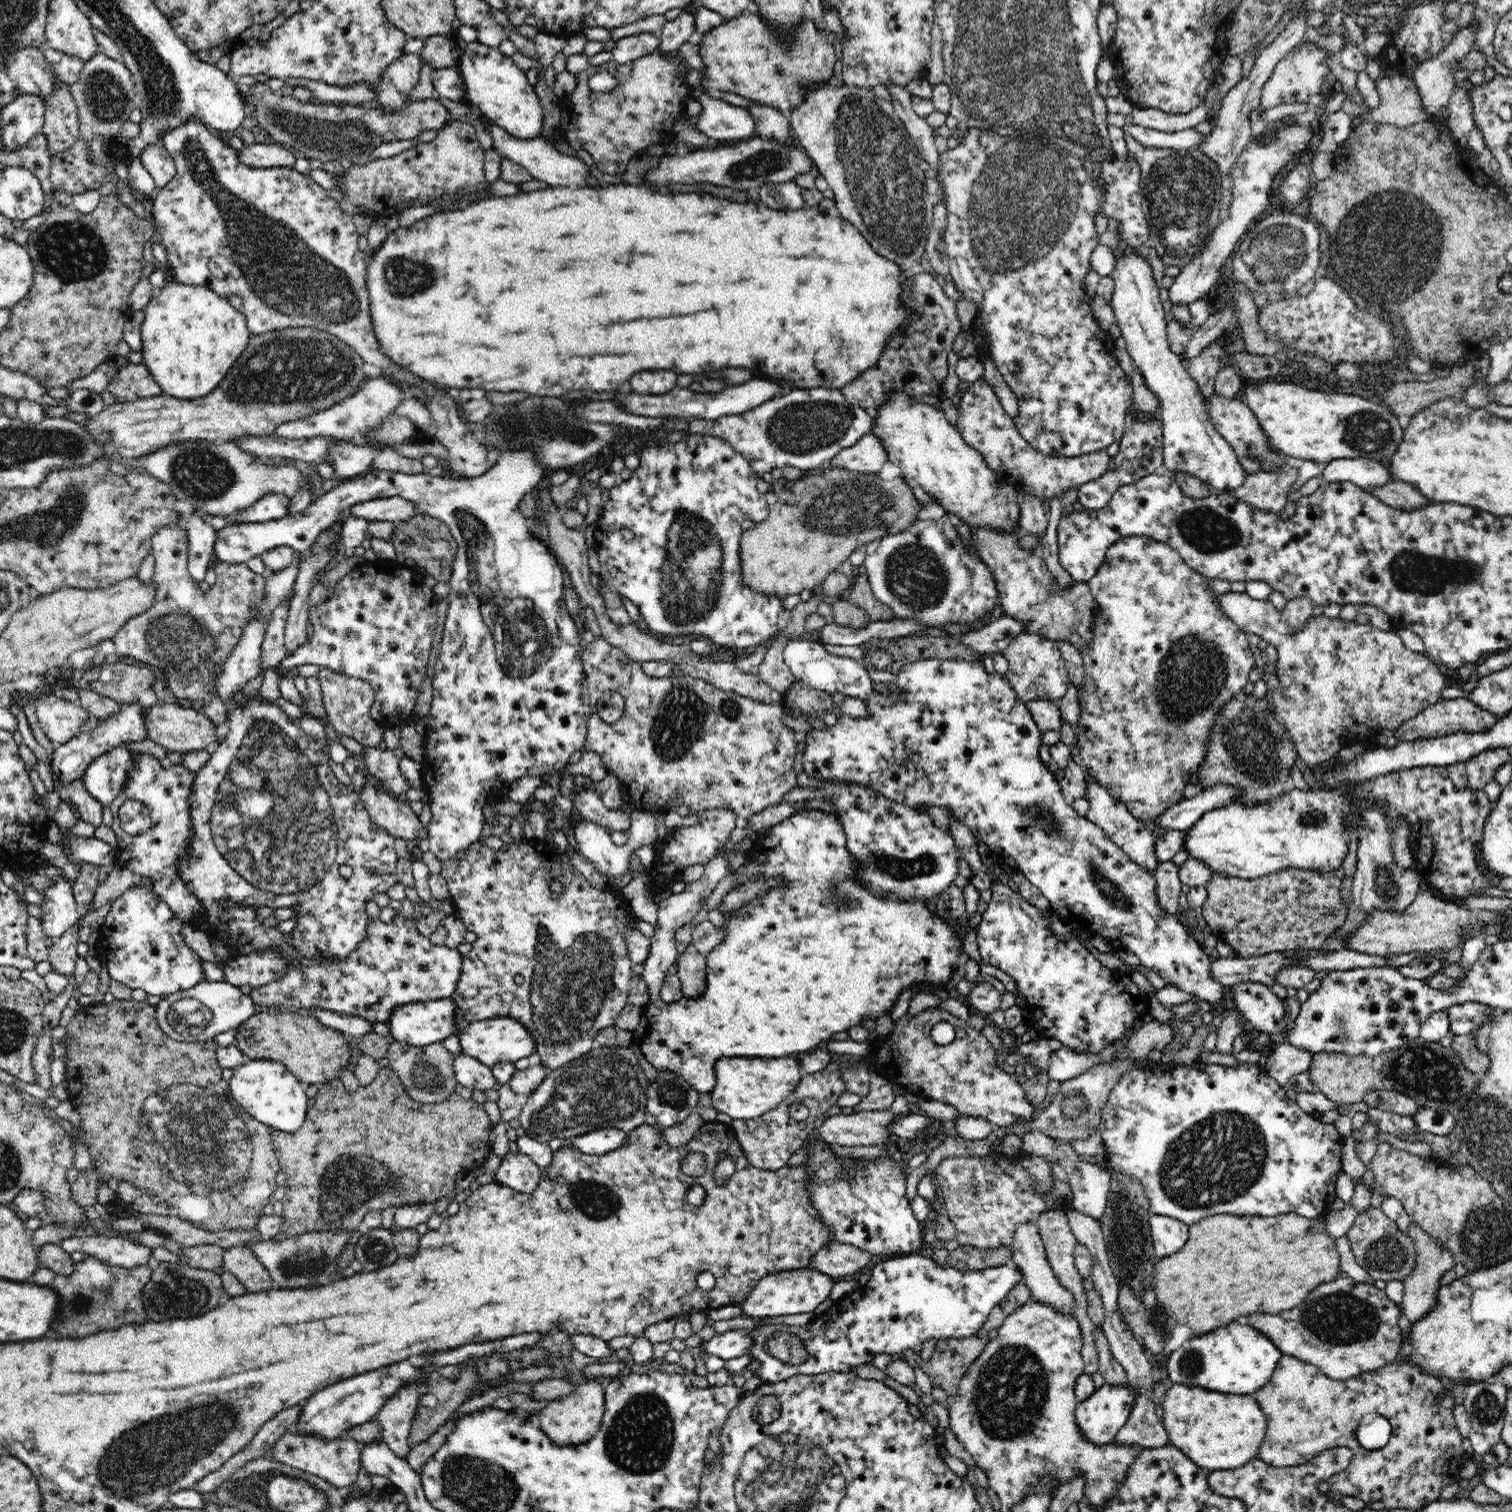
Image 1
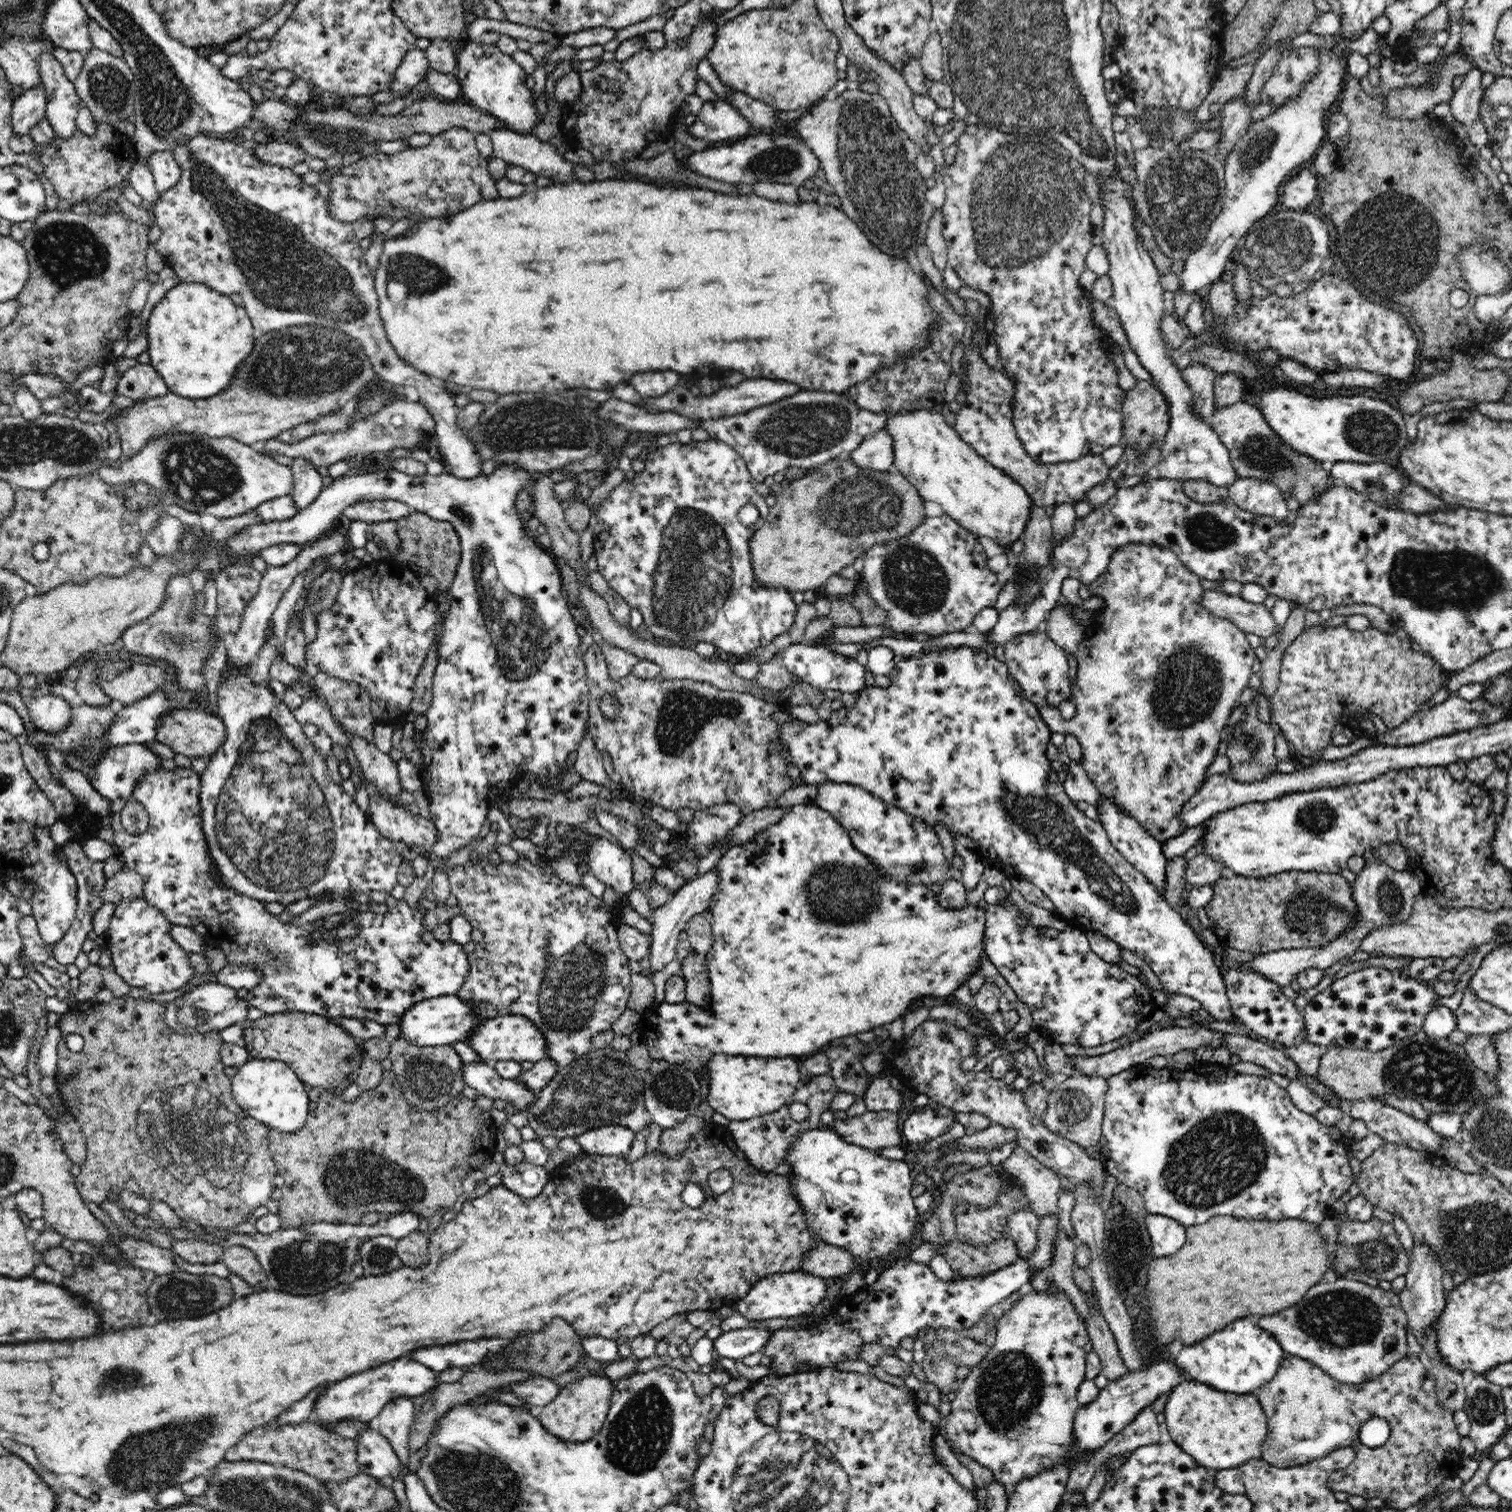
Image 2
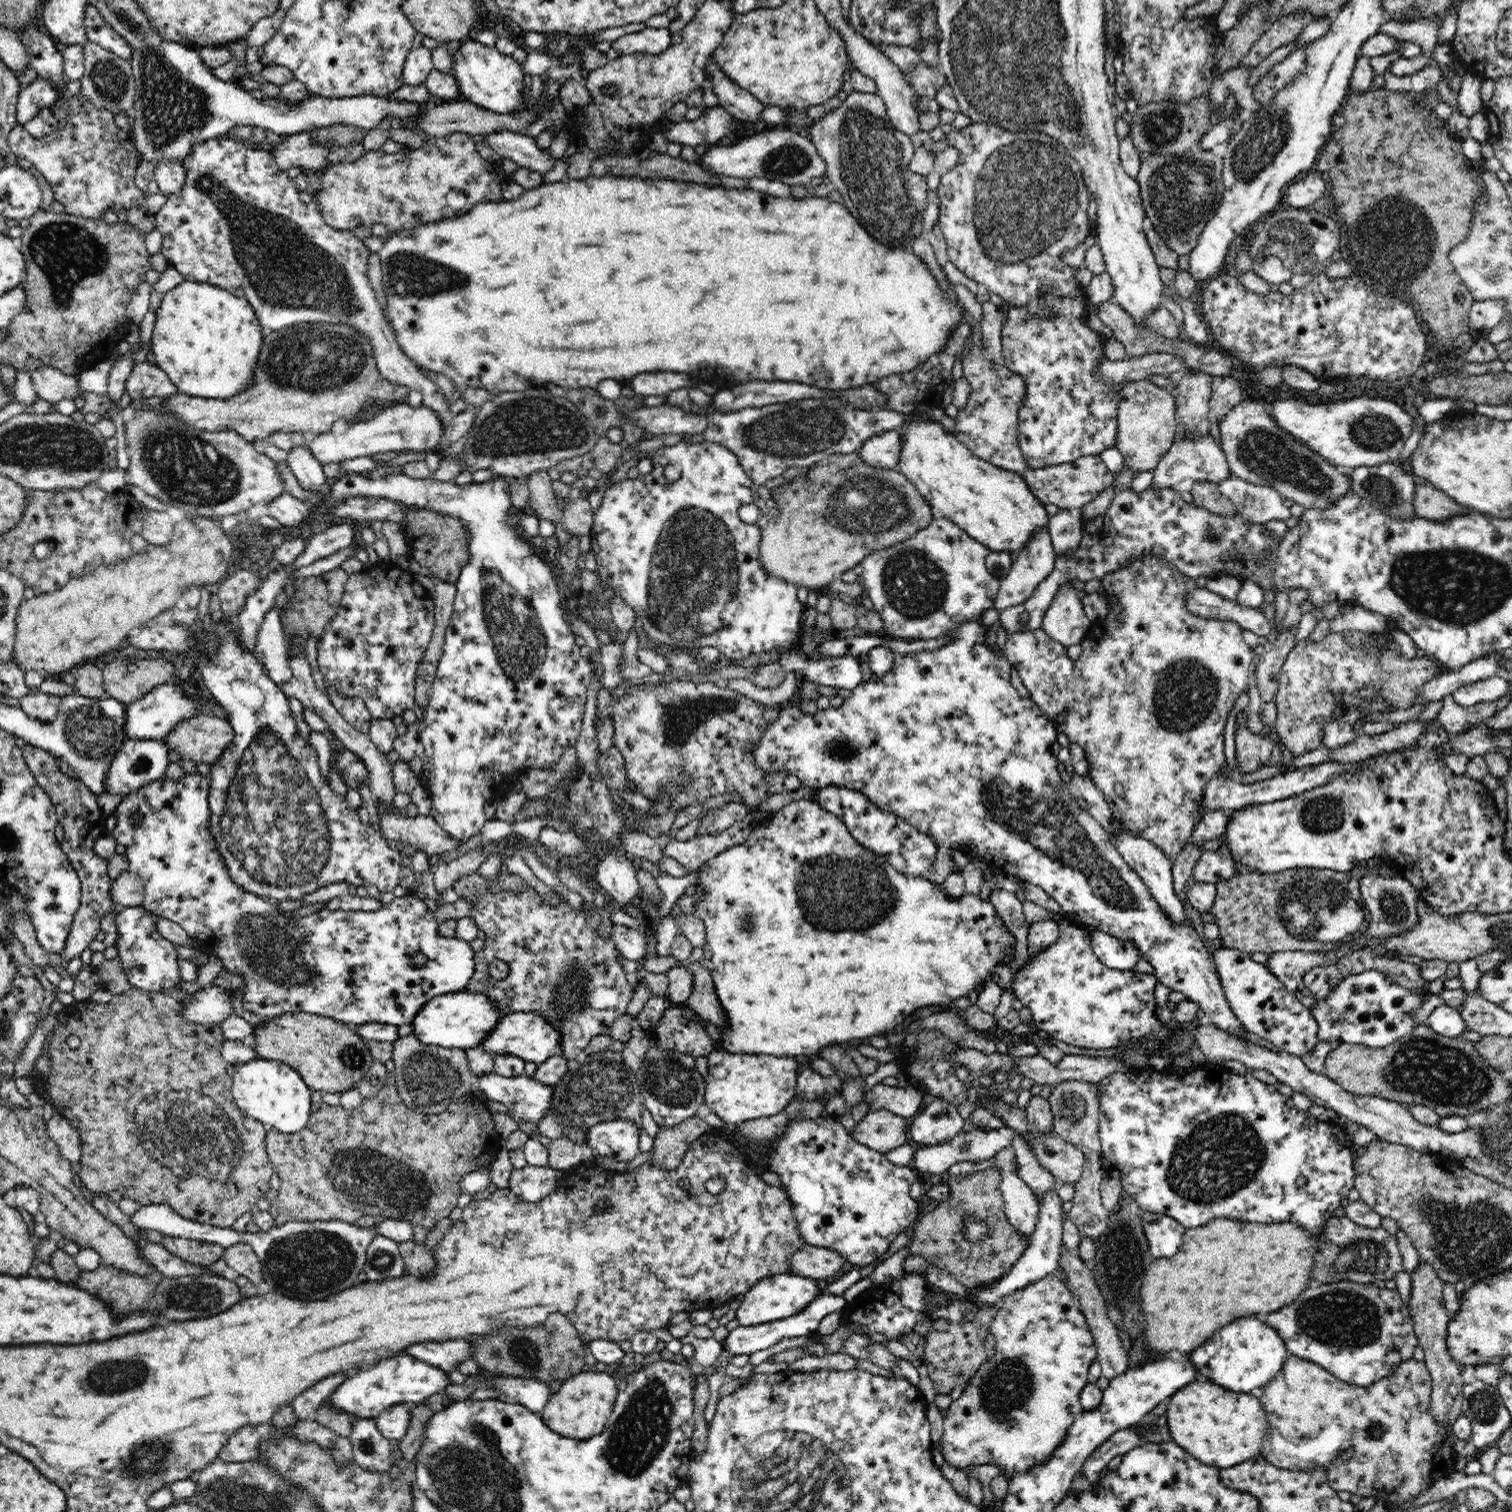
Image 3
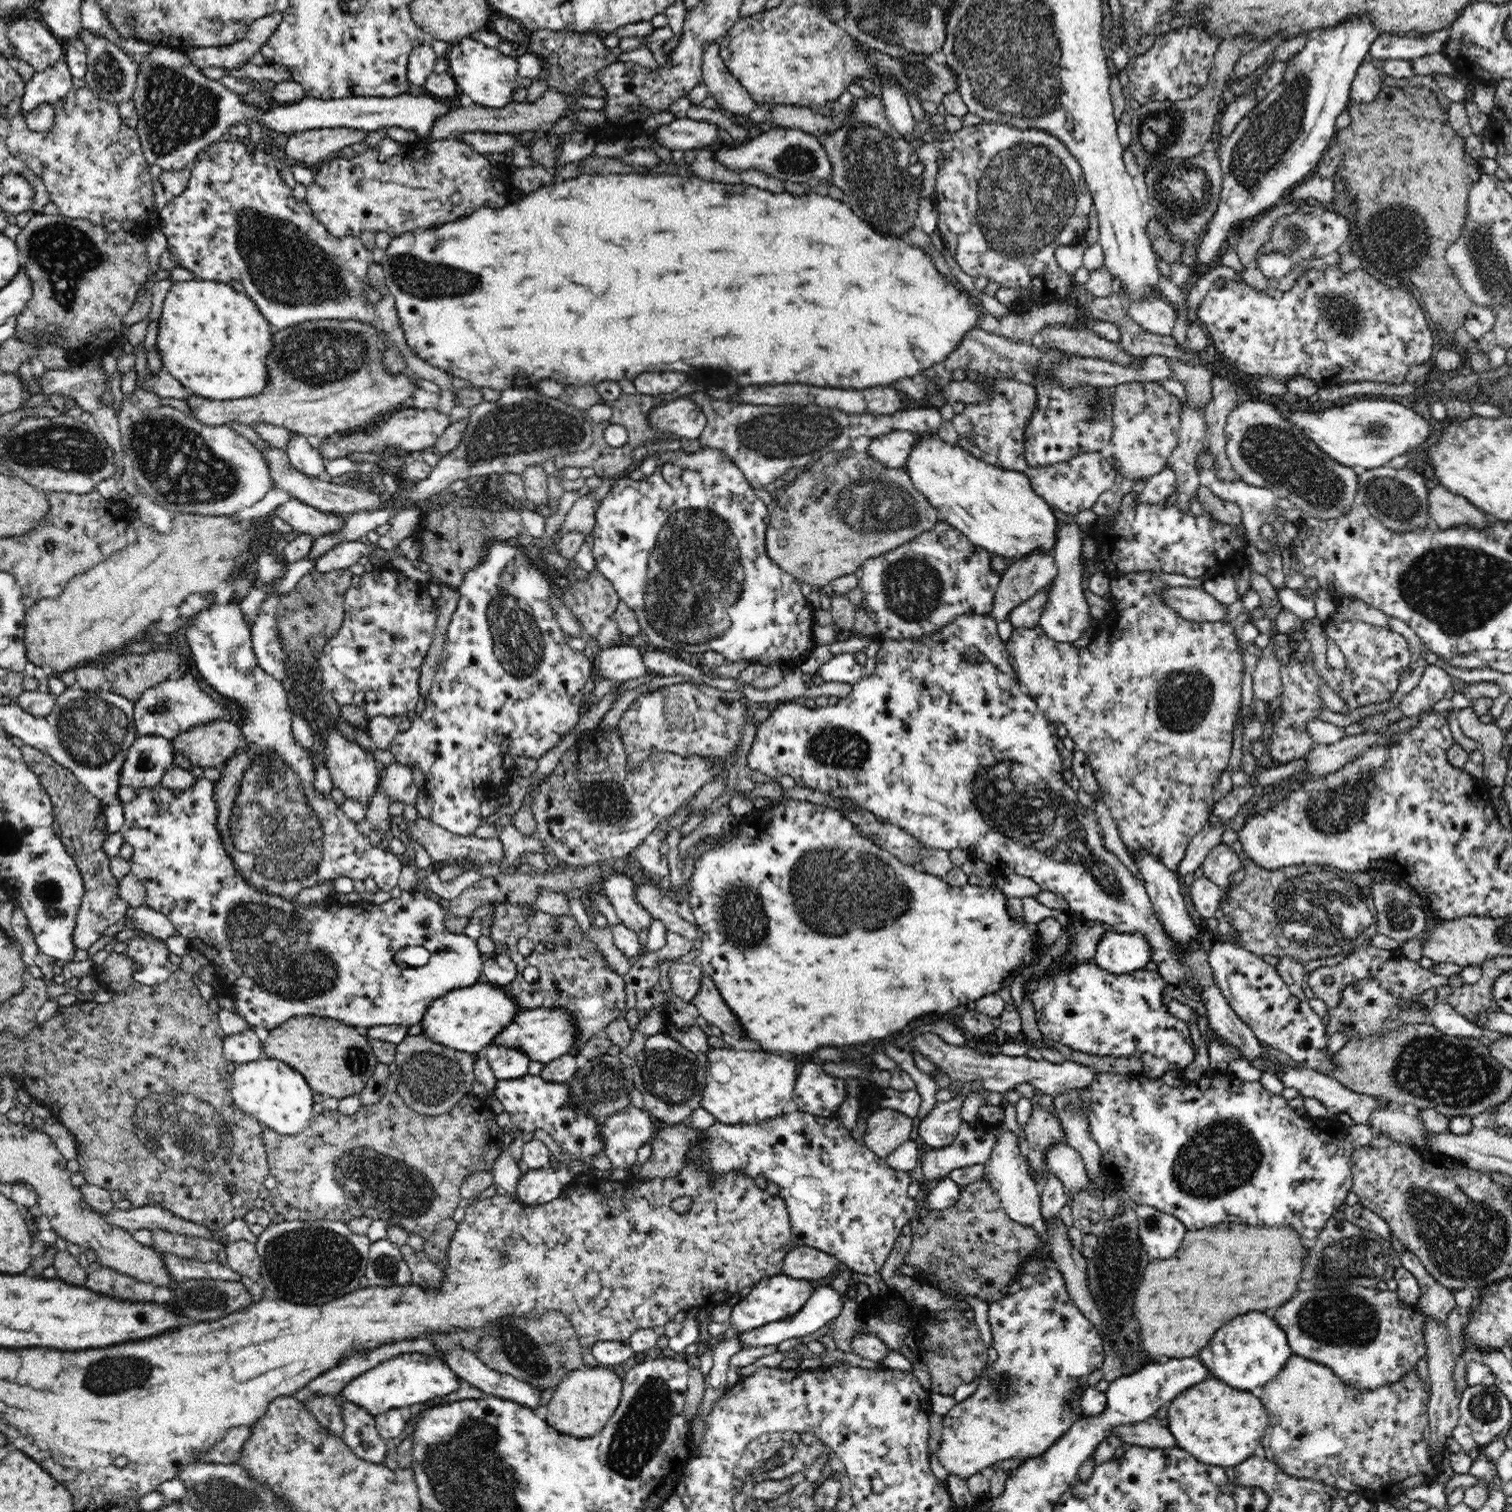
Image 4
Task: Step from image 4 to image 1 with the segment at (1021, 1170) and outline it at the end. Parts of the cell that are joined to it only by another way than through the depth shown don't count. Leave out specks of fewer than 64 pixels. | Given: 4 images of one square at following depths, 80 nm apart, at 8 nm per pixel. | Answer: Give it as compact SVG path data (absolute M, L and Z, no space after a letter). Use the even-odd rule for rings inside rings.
M1022 1222L1022 1224L1016 1228L1010 1249L1013 1251L1010 1263L1017 1266L1021 1278L1023 1278L1027 1287L1031 1290L1030 1298L1038 1302L1049 1304L1054 1310L1057 1310L1064 1316L1073 1315L1076 1310L1076 1299L1074 1299L1072 1291L1068 1290L1058 1281L1058 1278L1056 1278L1048 1262L1043 1240L1036 1222Z

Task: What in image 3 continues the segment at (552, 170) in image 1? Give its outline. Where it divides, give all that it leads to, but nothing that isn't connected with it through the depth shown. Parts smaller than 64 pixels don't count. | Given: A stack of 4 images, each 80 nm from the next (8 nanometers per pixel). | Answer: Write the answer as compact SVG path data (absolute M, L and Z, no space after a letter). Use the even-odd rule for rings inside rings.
M498 132L486 137L474 136L476 142L484 142L503 159L510 159L518 166L533 170L542 175L552 170L555 159L549 150L540 150L535 138L526 133Z

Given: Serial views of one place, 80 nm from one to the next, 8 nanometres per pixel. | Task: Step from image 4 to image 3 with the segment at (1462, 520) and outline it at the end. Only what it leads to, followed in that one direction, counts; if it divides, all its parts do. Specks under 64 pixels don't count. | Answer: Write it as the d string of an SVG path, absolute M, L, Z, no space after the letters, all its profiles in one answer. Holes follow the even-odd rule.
M1418 484L1415 486L1412 504L1414 505L1415 516L1427 518L1432 521L1445 521L1454 515L1463 515L1466 512L1464 506L1456 504L1452 498L1446 498L1440 490Z

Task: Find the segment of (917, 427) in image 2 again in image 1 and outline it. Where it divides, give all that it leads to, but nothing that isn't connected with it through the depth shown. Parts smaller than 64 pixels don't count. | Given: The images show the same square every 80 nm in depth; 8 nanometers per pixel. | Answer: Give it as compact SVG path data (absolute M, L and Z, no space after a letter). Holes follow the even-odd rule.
M892 392L887 401L877 410L873 418L871 433L880 438L886 449L887 460L901 468L901 476L914 478L934 500L941 504L947 513L969 527L994 527L998 531L1008 531L1019 526L1020 499L1022 492L1014 484L999 477L984 460L982 454L970 446L950 424L941 409L916 401L902 392Z

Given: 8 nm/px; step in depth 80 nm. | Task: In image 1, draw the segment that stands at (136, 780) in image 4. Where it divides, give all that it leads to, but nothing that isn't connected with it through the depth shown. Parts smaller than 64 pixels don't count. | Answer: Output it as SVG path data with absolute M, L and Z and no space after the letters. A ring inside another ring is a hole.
M120 746L95 758L81 777L86 790L103 806L108 806L121 793L133 767L136 752Z

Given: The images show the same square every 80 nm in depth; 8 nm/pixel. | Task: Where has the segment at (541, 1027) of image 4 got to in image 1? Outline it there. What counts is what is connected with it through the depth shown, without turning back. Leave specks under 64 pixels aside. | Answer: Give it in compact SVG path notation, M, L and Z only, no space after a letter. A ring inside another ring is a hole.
M490 1018L482 1021L472 1021L457 1034L464 1054L479 1060L482 1064L493 1067L498 1062L514 1063L520 1058L532 1056L535 1044L530 1033L521 1022L513 1018Z

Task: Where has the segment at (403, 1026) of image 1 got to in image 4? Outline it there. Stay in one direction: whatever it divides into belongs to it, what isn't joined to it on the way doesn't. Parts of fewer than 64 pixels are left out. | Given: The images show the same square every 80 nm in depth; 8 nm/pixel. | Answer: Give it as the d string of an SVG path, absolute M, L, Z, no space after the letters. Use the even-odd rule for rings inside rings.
M486 980L450 991L434 1000L420 1022L421 1033L448 1048L471 1055L481 1054L520 1011L522 1008L509 994L504 994L497 984Z

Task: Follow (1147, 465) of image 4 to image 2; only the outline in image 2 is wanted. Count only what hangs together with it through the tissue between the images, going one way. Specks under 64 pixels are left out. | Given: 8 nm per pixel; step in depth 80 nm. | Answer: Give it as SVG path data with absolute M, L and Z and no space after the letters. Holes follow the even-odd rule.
M1138 379L1134 388L1126 392L1122 402L1122 445L1134 445L1138 451L1138 459L1141 459L1154 441L1158 449L1162 450L1170 422L1169 404L1166 396L1162 395L1162 392L1150 381Z

